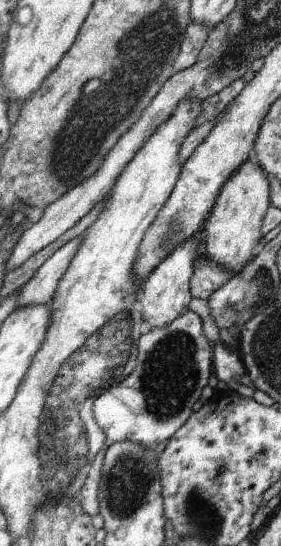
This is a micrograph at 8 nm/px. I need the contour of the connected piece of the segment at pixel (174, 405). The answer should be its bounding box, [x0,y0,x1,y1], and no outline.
[79,311,214,514]

